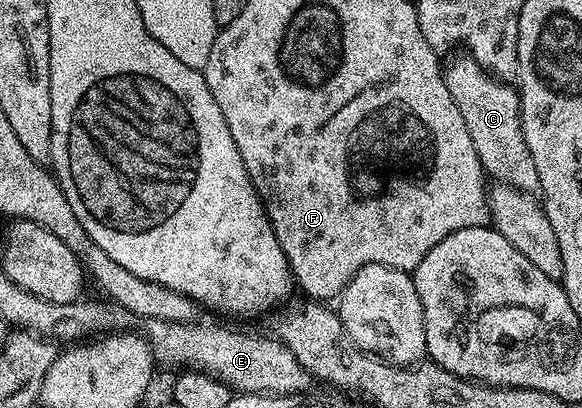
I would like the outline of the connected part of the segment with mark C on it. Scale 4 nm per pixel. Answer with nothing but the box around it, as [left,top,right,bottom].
[444,57,540,195]

